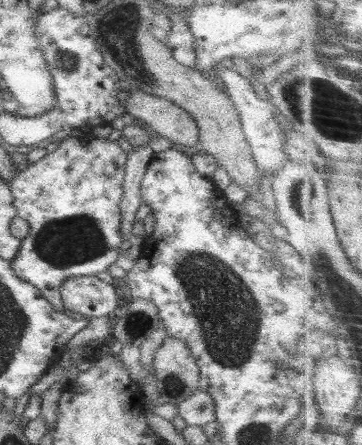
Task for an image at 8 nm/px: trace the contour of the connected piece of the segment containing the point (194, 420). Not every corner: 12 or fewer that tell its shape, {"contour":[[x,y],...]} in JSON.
{"contour":[[200,388],[175,405],[187,425],[217,421],[212,396]]}

